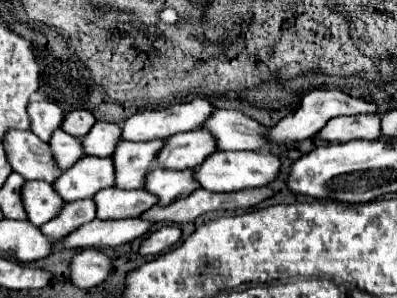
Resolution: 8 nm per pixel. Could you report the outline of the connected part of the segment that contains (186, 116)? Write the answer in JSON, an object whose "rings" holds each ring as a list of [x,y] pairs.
{"rings":[[[193,99],[191,103],[173,105],[161,111],[143,111],[123,121],[121,137],[125,141],[167,139],[175,133],[201,129],[215,107],[207,99]]]}

